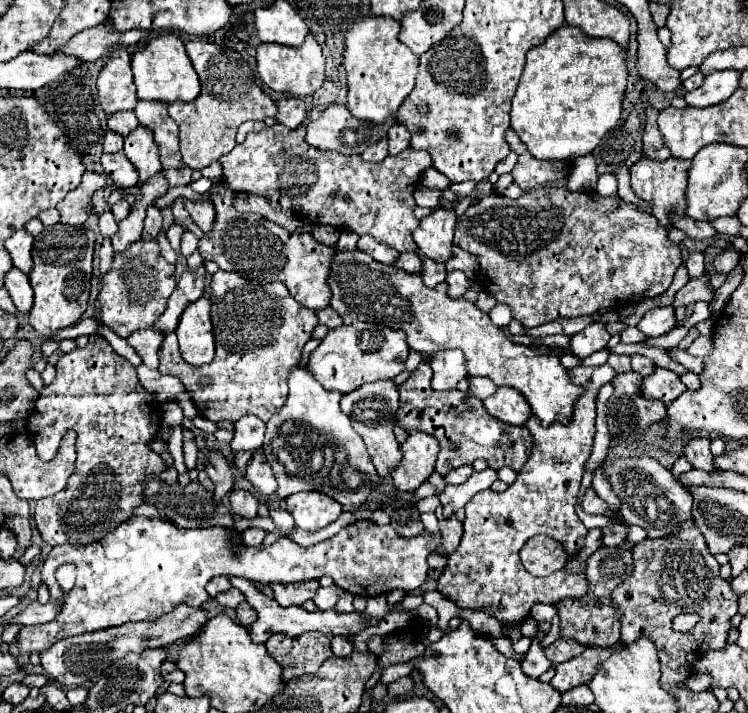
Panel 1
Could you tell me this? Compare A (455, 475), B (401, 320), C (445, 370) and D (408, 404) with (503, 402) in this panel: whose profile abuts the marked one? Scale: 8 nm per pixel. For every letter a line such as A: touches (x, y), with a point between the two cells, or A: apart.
A: apart
B: touches (521, 394)
C: apart
D: touches (498, 419)

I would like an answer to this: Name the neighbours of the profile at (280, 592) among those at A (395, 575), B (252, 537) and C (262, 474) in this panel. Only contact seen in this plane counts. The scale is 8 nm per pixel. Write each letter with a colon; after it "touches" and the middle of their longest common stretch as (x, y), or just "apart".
A: touches (294, 581)
B: apart
C: apart

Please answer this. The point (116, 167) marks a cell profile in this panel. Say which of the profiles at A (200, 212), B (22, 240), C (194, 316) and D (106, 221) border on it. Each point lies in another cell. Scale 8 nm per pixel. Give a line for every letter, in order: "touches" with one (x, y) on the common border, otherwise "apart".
A: apart
B: apart
C: apart
D: apart

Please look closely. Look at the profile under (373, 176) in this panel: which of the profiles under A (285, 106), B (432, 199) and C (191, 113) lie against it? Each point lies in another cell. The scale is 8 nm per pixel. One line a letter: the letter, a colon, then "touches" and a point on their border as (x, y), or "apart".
A: touches (290, 128)
B: touches (413, 195)
C: touches (229, 151)

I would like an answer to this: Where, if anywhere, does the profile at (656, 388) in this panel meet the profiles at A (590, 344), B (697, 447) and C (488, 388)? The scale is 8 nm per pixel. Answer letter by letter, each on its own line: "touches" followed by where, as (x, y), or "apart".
A: apart
B: apart
C: apart

